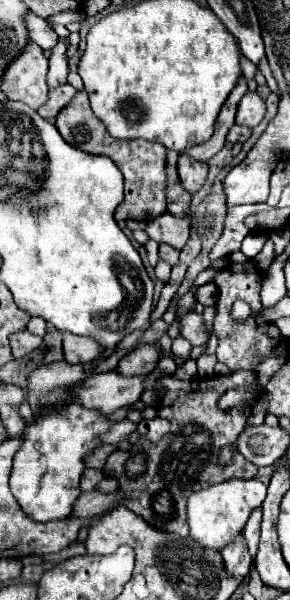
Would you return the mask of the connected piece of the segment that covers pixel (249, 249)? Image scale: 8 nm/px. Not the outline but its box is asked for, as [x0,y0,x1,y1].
[240,233,266,259]

